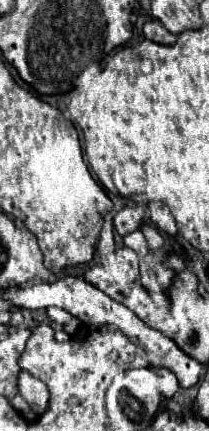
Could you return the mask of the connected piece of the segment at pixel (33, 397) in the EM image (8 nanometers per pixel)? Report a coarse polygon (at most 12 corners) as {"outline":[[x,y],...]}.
{"outline":[[27,371],[19,373],[19,395],[41,415],[47,409],[45,383]]}

